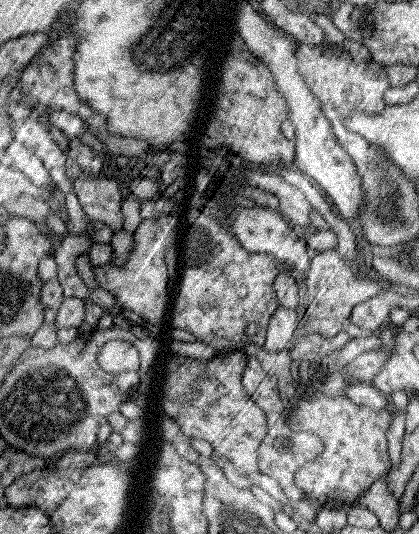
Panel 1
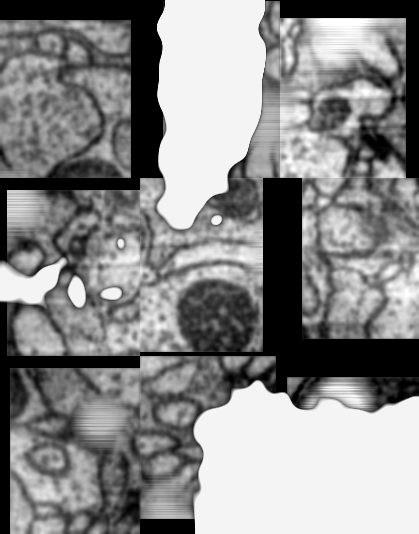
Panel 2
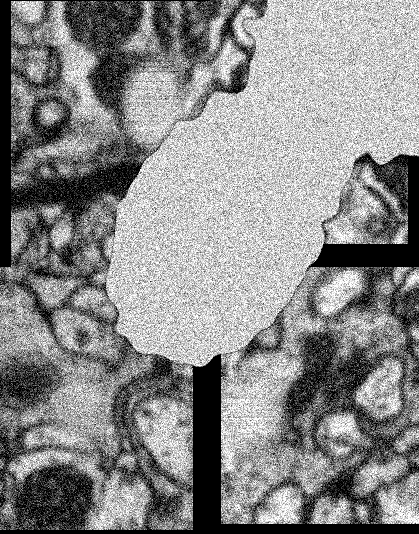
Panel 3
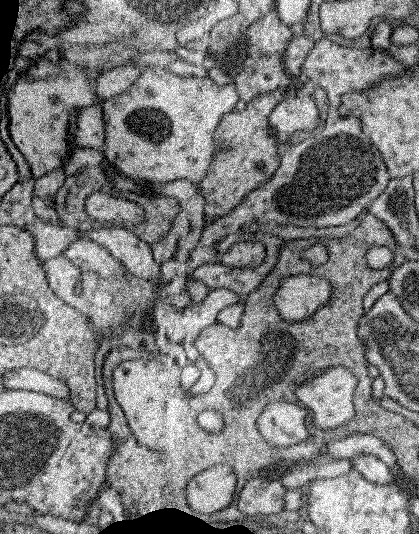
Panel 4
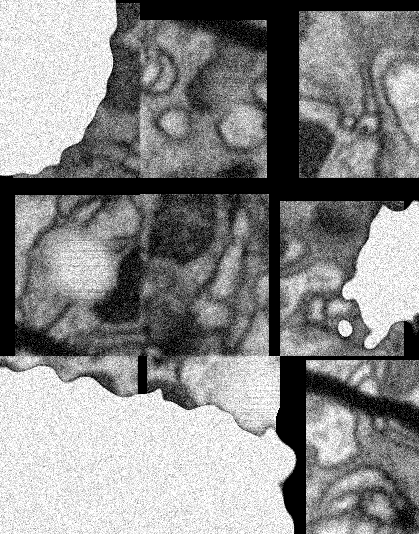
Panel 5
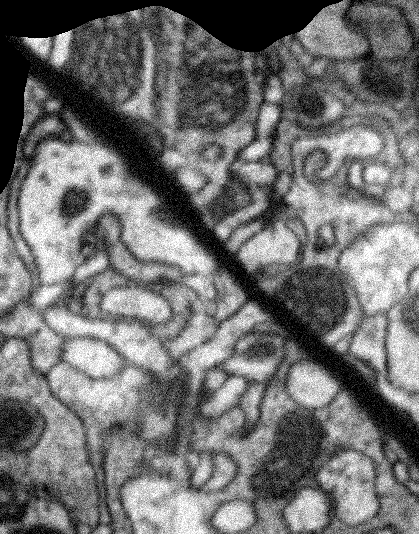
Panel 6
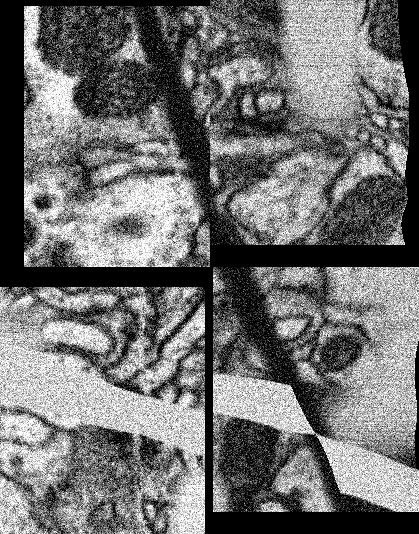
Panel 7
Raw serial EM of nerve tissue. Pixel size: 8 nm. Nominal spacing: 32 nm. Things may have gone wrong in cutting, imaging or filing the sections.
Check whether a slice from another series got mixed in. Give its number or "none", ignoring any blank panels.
1

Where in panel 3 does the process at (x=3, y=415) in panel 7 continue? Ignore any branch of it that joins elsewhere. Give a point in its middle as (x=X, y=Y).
(x=98, y=302)

